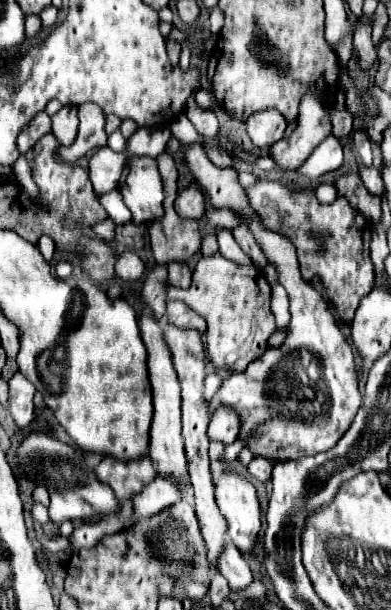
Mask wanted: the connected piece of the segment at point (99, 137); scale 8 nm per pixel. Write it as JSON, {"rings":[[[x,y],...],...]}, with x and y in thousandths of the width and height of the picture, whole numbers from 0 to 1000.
{"rings":[[[220,169],[199,175],[199,195],[205,195],[205,211],[189,238],[179,241],[153,241],[148,257],[169,267],[189,267],[210,261],[220,251],[246,248],[271,238],[271,195],[261,189],[261,179],[240,169]]]}

